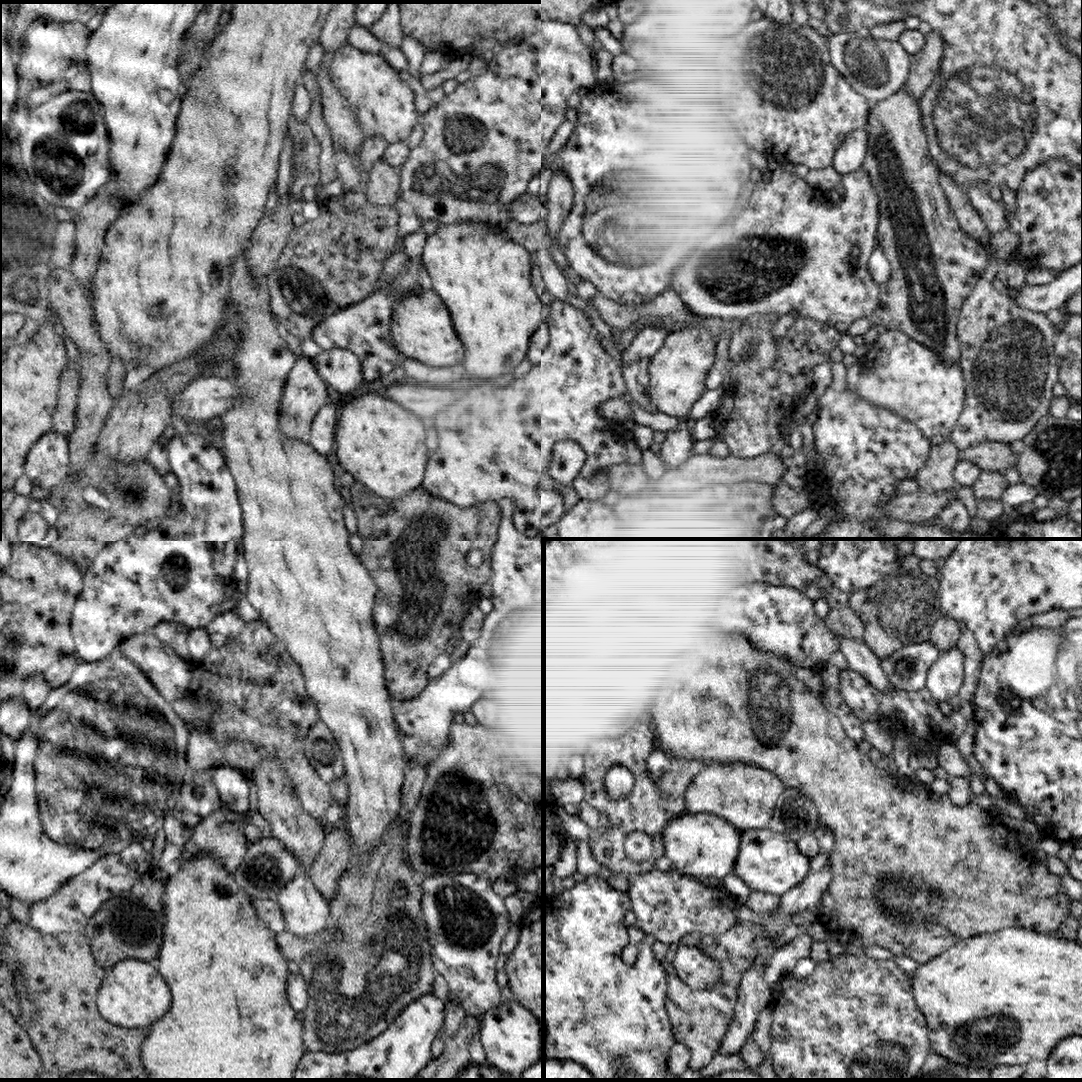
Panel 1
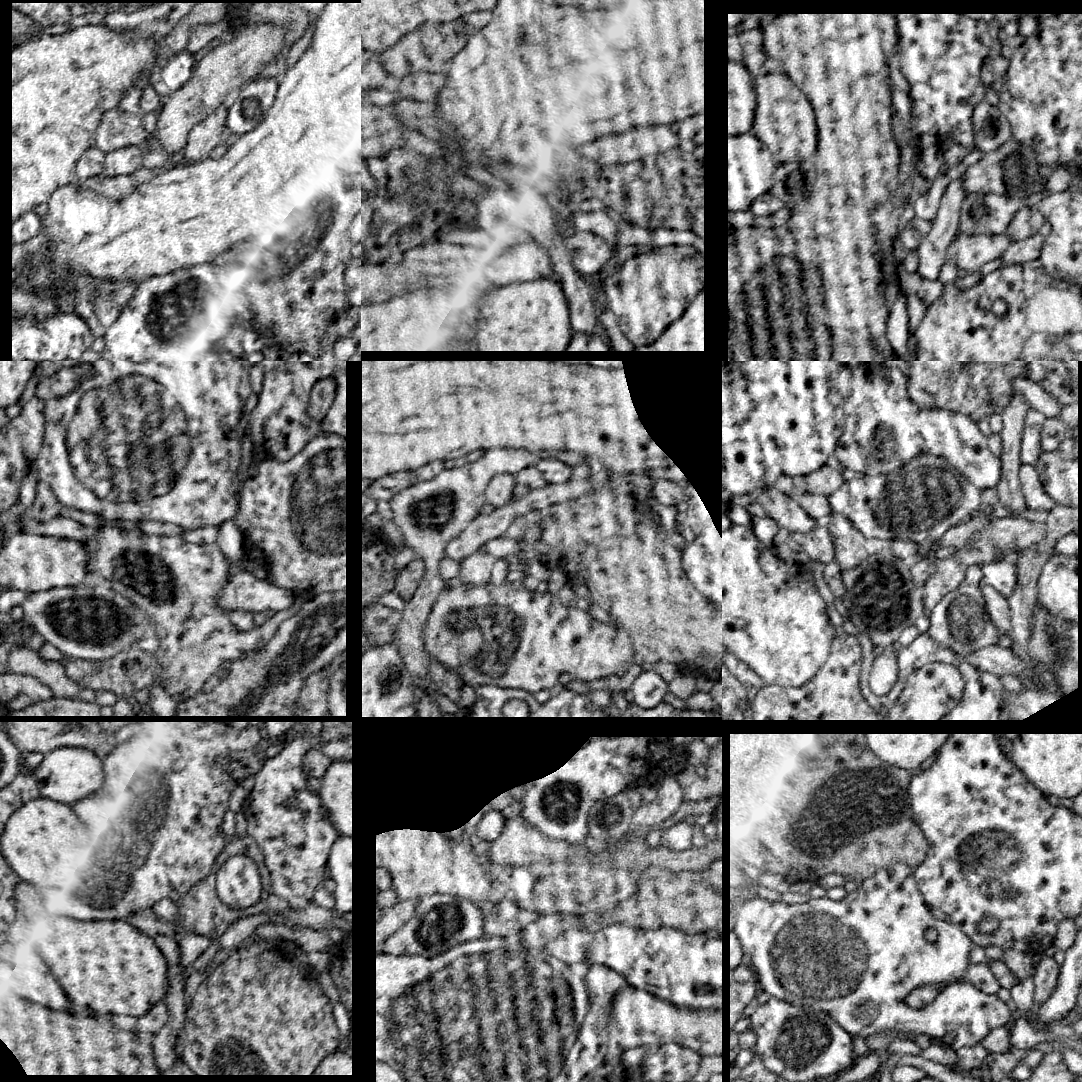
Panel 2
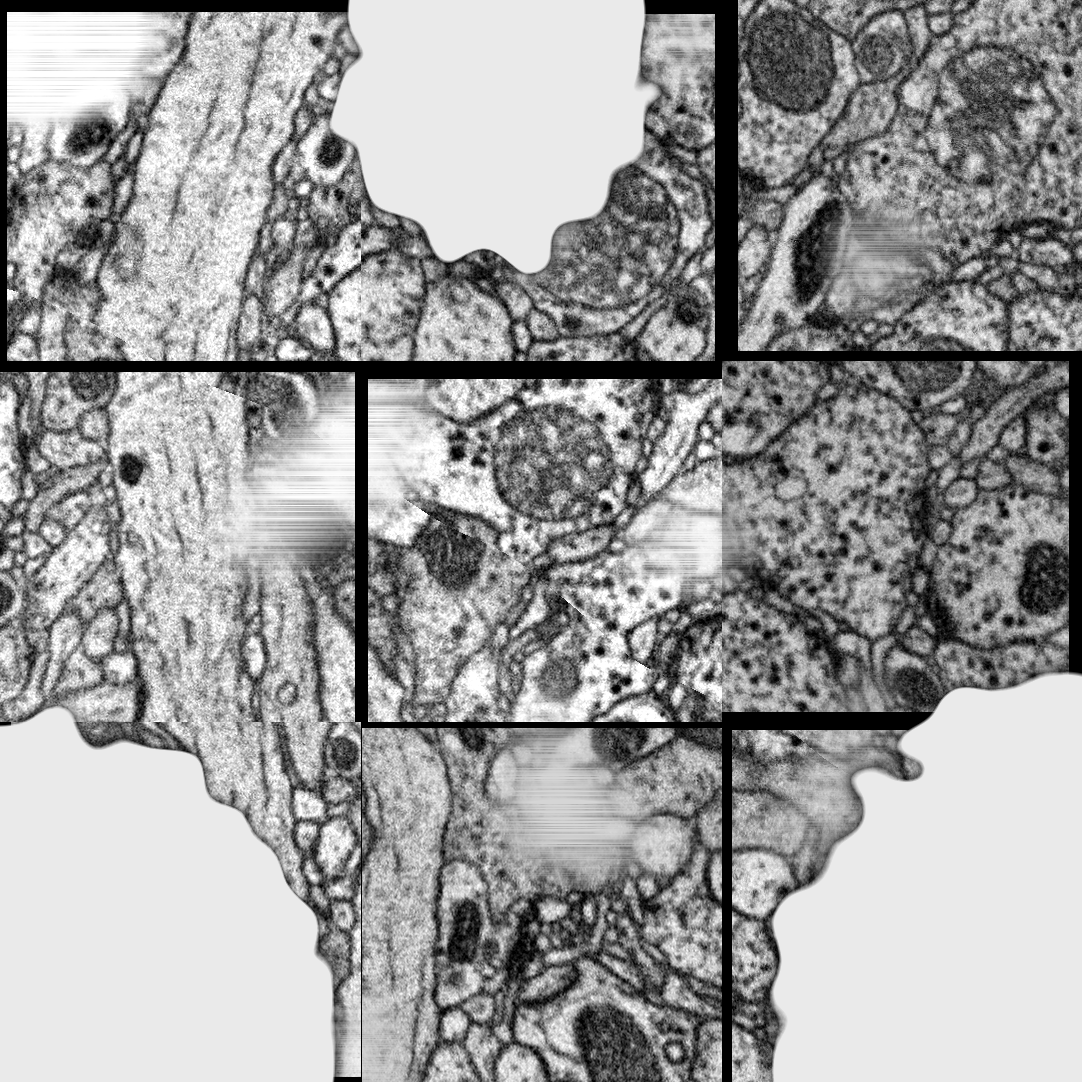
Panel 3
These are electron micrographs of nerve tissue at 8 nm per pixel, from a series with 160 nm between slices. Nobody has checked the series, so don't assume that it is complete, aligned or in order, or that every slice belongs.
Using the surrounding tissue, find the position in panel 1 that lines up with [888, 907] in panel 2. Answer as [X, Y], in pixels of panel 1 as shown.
[528, 563]

